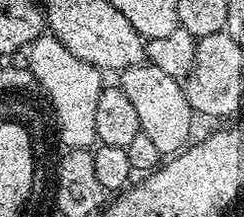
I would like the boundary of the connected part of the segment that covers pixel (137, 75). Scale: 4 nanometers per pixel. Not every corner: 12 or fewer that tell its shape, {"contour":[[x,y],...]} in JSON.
{"contour":[[148,61],[120,72],[141,131],[163,157],[194,138],[182,80]]}

